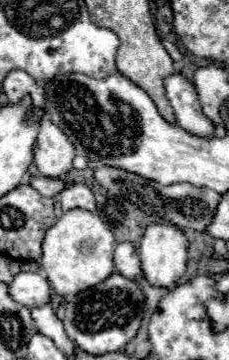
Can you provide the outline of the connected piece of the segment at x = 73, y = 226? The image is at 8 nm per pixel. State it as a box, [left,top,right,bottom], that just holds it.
[41,209,117,297]

